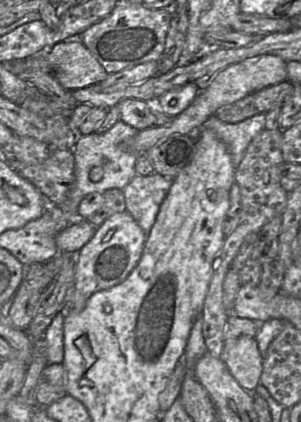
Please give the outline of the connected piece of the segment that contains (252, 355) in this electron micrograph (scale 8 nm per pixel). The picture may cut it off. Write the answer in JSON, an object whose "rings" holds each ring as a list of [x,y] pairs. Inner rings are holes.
{"rings":[[[224,338],[221,359],[239,385],[246,391],[254,392],[256,386],[260,384],[263,360],[256,338]]]}

